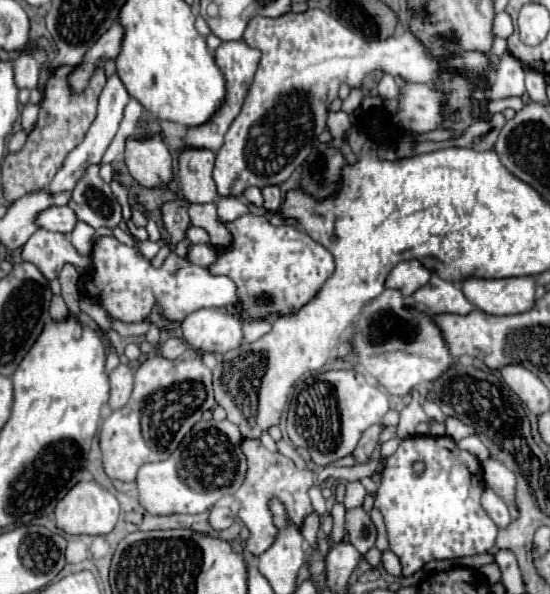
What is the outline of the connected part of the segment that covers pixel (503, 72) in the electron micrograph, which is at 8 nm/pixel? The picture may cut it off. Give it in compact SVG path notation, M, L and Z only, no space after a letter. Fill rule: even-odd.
M504 55L498 57L498 69L494 69L494 81L490 81L490 89L482 89L482 83L476 85L474 97L490 97L494 99L506 99L506 97L522 97L526 93L524 85L524 65L512 57Z

